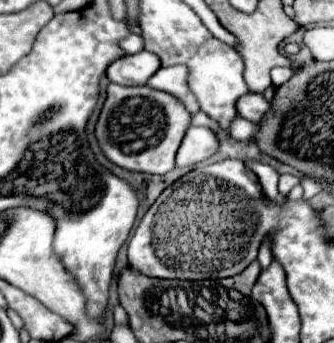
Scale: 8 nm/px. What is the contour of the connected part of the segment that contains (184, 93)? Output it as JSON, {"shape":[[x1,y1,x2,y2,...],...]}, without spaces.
{"shape":[[162,67,148,79,148,87,174,95,188,109,190,115,196,115,200,107,196,103,196,97,188,91,186,75,188,75,186,67]]}

